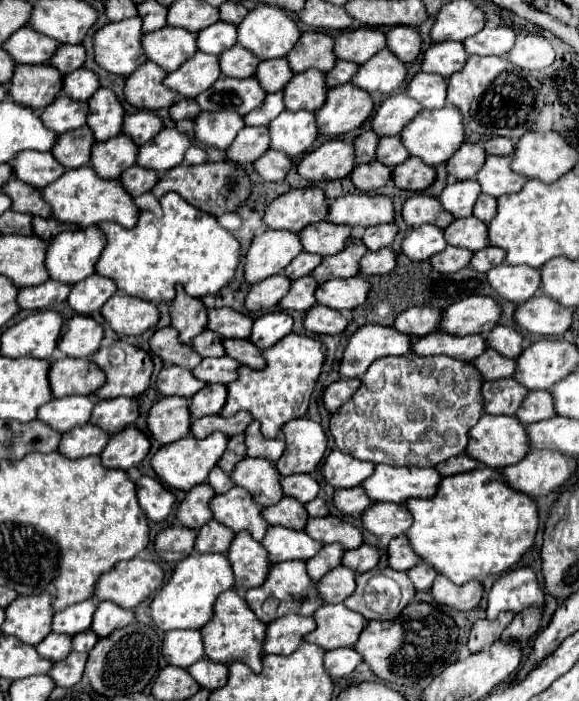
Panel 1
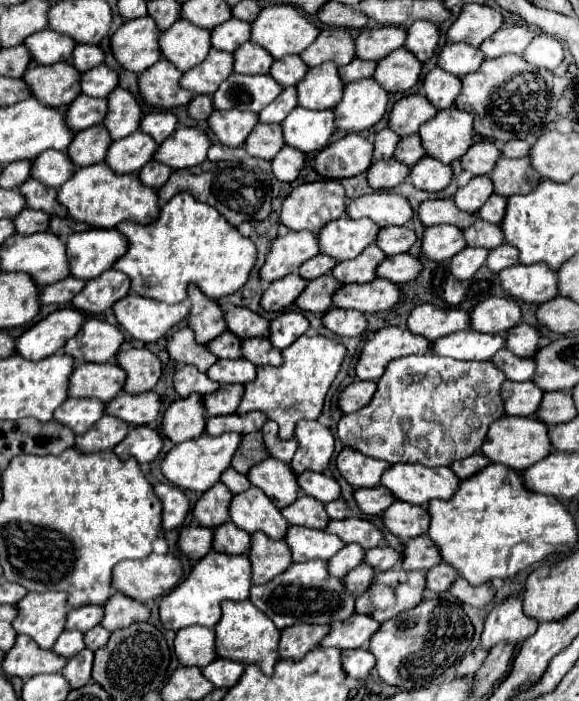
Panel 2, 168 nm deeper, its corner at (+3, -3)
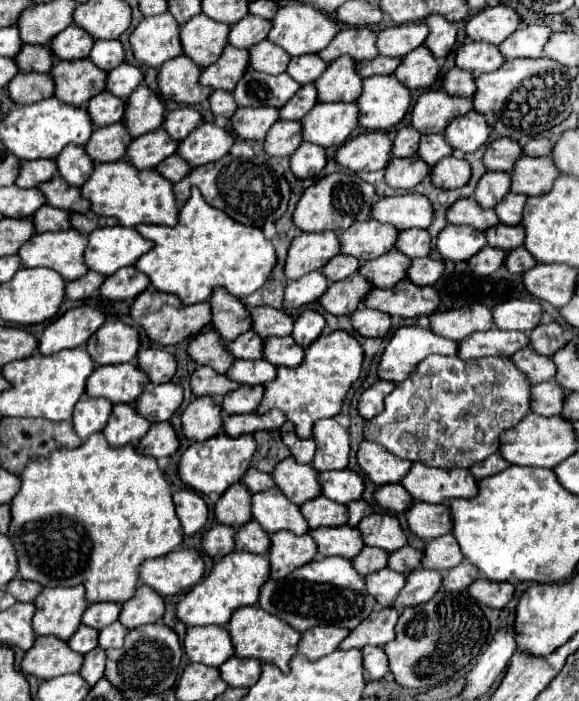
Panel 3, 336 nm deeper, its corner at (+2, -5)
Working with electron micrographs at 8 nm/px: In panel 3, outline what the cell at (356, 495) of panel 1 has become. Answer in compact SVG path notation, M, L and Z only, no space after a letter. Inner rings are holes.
M399 482L379 486L377 492L375 492L375 500L377 500L379 506L383 506L387 510L393 510L393 512L405 512L413 504L411 494Z

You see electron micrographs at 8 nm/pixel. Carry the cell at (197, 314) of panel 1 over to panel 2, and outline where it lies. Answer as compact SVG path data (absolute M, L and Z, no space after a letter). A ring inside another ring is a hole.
M190 284L186 292L188 292L188 300L192 300L192 310L186 320L196 334L196 342L206 344L218 334L226 332L226 324L218 302L206 298L194 284Z

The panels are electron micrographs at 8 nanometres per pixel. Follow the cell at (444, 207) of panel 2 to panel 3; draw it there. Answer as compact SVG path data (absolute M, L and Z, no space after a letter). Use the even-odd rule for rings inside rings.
M461 198L447 210L447 220L451 224L469 224L477 230L489 230L491 226L499 224L495 210L481 208L473 198Z

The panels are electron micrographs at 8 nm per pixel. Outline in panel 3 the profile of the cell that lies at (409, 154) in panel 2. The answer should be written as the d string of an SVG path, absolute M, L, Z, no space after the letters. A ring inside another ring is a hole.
M427 134L427 136L421 138L421 146L419 146L419 152L417 154L421 158L425 158L425 162L431 162L431 166L433 166L441 158L451 156L453 152L455 152L453 146L447 144L447 140L445 140L443 134Z

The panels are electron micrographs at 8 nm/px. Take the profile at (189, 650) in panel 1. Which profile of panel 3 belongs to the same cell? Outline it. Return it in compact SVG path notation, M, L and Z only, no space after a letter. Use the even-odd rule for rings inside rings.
M225 626L187 628L183 648L191 662L201 662L207 666L221 666L235 652L229 630Z

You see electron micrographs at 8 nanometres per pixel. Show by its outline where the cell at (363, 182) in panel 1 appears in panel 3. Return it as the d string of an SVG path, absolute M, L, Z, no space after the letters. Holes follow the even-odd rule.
M393 158L389 166L385 168L385 180L389 186L399 188L399 190L411 190L419 182L423 182L431 174L431 166L417 158Z

